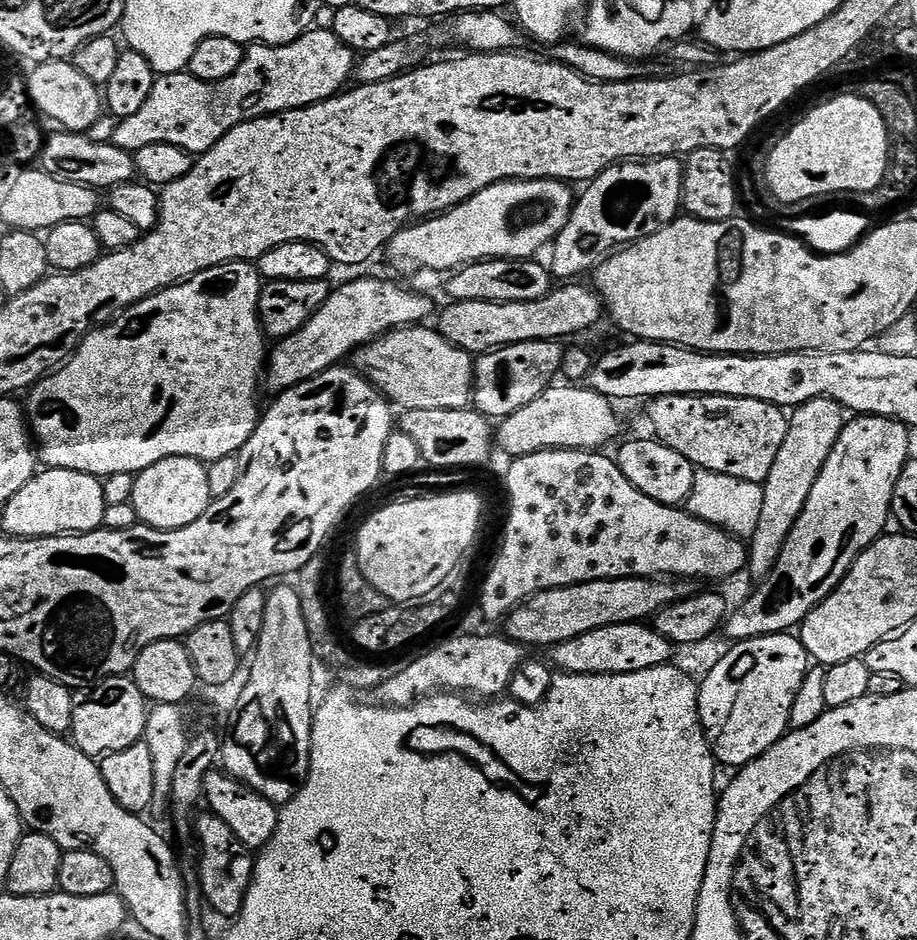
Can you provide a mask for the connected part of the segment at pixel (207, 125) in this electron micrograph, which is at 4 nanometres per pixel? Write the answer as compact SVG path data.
M309 30L293 44L273 46L257 42L245 51L242 66L238 66L238 70L234 70L230 78L222 78L218 82L199 80L187 70L157 75L154 90L150 90L150 98L146 98L146 103L135 114L130 114L130 118L115 125L117 128L113 130L112 136L110 135L110 140L122 150L133 154L142 150L142 146L151 146L154 142L170 142L170 146L178 146L193 154L209 152L226 134L230 134L230 130L234 130L234 126L247 120L274 116L289 112L291 108L305 108L329 100L337 95L353 76L354 53L331 30Z

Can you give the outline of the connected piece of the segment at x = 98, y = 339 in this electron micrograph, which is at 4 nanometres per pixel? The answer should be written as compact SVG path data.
M233 262L231 264L223 264L222 266L214 266L210 270L200 272L196 276L192 276L189 280L183 280L180 284L175 284L173 288L163 288L161 292L154 293L153 296L147 296L145 300L140 300L134 306L123 309L119 313L120 317L117 318L113 324L108 324L105 328L99 326L93 327L85 336L79 348L56 369L55 372L39 380L33 384L30 391L27 393L28 404L26 403L26 415L30 425L30 431L34 437L35 443L38 445L38 456L41 461L49 468L61 468L62 470L78 470L82 474L90 474L91 476L106 477L110 474L126 474L138 473L146 470L150 466L154 466L154 462L162 462L162 458L170 458L177 456L178 458L194 458L195 460L203 460L211 462L218 458L226 458L227 456L235 456L239 453L240 449L246 446L246 442L250 438L250 434L254 434L256 423L260 421L262 415L262 404L260 408L260 384L262 388L262 381L266 376L266 348L264 352L264 343L266 337L264 334L264 325L260 322L260 289L262 287L262 277L258 271L257 265L252 262Z

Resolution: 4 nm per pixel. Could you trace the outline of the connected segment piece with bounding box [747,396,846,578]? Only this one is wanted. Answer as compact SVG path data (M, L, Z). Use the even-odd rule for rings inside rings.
M826 396L791 409L786 442L782 442L782 450L778 450L778 458L774 458L774 467L758 496L756 529L750 537L747 567L757 578L767 576L782 554L782 546L786 546L786 538L790 538L790 530L794 530L794 522L798 522L806 498L810 498L810 490L814 490L814 482L818 482L818 474L822 474L822 466L826 466L826 458L830 458L830 450L834 450L834 442L838 442L845 423L845 409Z

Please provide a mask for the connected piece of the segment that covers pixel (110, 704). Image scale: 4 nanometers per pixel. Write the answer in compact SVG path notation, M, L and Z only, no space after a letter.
M131 675L105 676L75 693L71 743L93 758L126 750L126 746L134 746L145 739L149 711L149 701L144 699L142 690L138 690Z

